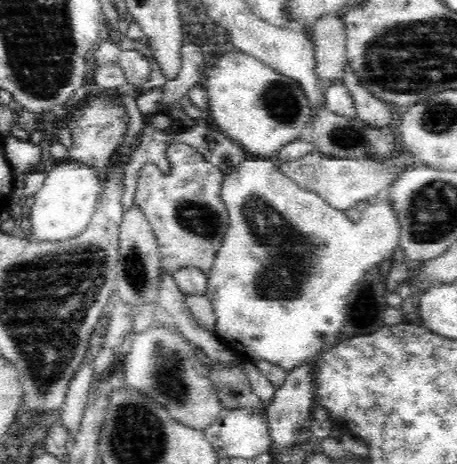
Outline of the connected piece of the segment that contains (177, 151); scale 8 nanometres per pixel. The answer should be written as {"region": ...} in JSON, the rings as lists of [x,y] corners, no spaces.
{"region":[[[172,142],[167,146],[166,157],[168,170],[162,170],[158,164],[146,164],[140,170],[133,200],[148,216],[166,271],[174,274],[180,268],[190,267],[208,277],[231,226],[230,213],[222,199],[225,174],[187,144]]]}

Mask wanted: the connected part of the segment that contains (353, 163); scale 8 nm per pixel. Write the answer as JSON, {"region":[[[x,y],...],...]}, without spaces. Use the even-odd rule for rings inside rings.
{"region":[[[315,150],[297,160],[286,162],[276,161],[278,170],[288,178],[291,178],[300,188],[312,191],[323,198],[332,208],[342,211],[355,208],[358,202],[374,201],[381,197],[392,179],[407,164],[407,157],[403,152],[388,160],[388,162],[376,162],[369,158],[332,158],[329,155]]]}

